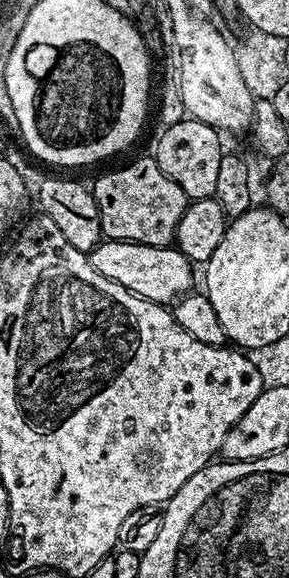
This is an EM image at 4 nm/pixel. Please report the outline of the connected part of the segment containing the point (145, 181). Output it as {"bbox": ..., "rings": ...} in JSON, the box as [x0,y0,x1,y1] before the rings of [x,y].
{"bbox":[91,157,187,246],"rings":[[[156,157],[141,158],[130,166],[109,170],[98,176],[91,189],[99,208],[101,232],[106,239],[152,246],[167,246],[176,239],[187,199],[183,188],[161,171]]]}

